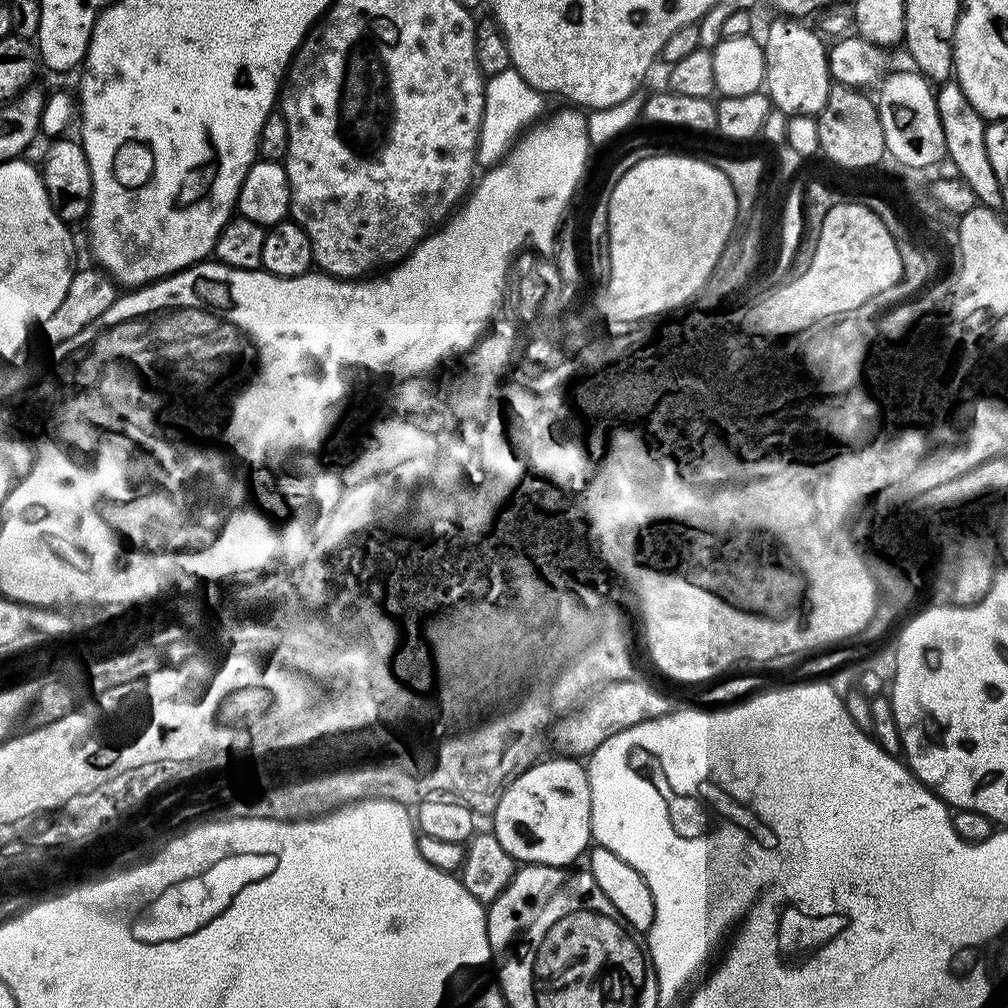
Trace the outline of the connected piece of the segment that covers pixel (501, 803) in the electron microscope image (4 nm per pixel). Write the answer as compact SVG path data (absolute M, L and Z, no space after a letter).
M556 758L560 760L544 760L541 764L529 763L519 774L512 777L507 788L505 788L499 800L494 805L494 811L491 813L492 825L490 831L495 837L497 843L500 844L502 850L506 854L510 854L513 860L519 862L521 865L525 864L541 864L542 866L550 866L551 868L567 869L568 864L572 864L576 859L583 857L589 851L590 839L593 837L594 829L592 826L592 815L590 814L590 788L588 786L588 773L585 765L576 758Z

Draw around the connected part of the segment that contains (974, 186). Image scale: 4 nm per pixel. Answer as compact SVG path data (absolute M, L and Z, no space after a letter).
M955 82L941 83L935 93L935 98L938 114L941 115L942 128L945 130L946 146L948 147L947 159L956 167L955 175L967 182L970 190L974 190L976 199L981 205L999 205L1001 190L987 153L987 127L984 117L978 114L978 110L974 110L974 106L970 106L966 94Z

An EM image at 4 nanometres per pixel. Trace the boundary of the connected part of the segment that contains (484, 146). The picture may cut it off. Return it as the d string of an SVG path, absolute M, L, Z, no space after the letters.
M514 70L487 77L484 86L484 121L480 127L479 163L488 164L484 166L499 164L517 139L545 115L544 100L545 97L530 87Z

